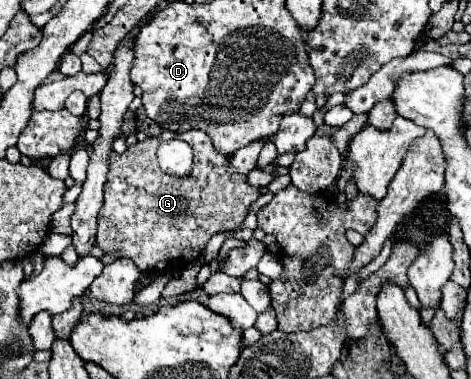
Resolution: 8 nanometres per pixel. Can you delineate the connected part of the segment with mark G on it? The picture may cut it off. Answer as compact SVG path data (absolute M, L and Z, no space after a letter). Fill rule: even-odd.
M188 130L182 134L164 132L158 138L148 138L146 142L128 146L122 154L112 152L108 182L104 186L104 206L98 214L98 248L102 248L106 254L118 252L122 258L134 260L142 272L162 272L174 268L178 270L182 264L186 264L186 252L196 256L206 248L208 240L214 234L224 230L240 230L252 202L256 202L260 196L260 188L248 184L248 174L228 172L228 162L230 156L222 156L222 152L214 148L210 136L198 130ZM170 138L186 140L194 150L194 168L188 176L168 176L158 168L156 148L162 140Z

